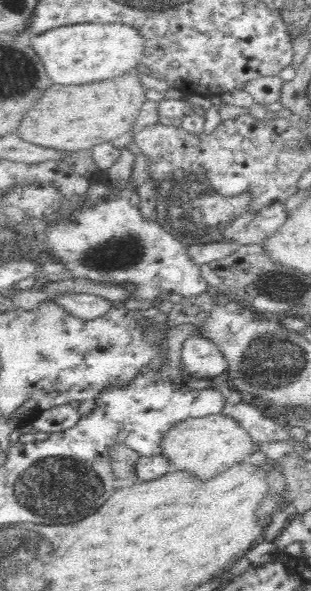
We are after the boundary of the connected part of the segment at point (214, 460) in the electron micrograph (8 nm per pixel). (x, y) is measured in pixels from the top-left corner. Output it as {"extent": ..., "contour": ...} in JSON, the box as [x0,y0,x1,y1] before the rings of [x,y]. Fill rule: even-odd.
{"extent":[160,413,256,481],"contour":[[[221,413],[177,422],[162,437],[160,448],[168,459],[169,473],[188,471],[191,476],[207,481],[245,461],[256,450],[256,443],[235,419]]]}

